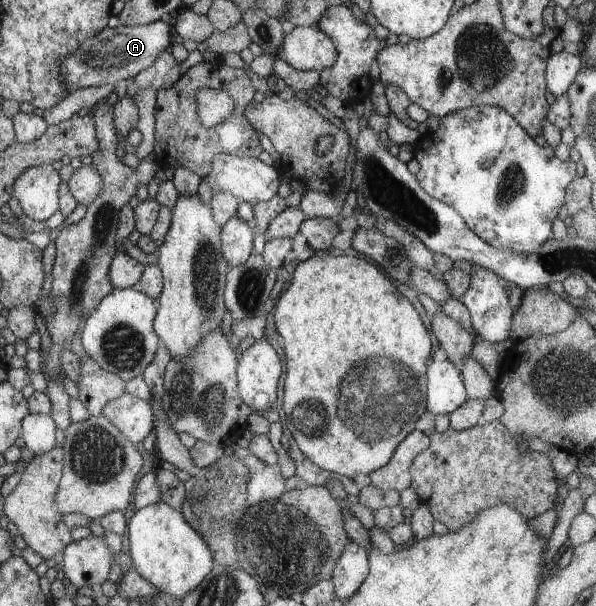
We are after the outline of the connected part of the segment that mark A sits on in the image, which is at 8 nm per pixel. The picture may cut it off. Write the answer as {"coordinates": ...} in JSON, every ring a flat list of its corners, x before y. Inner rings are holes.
{"coordinates":[[162,20,146,25,120,24,114,28,104,28,97,35,84,40,81,48,72,55,64,57,58,69,62,72,62,77,67,79,69,84,74,84,75,88,117,84,152,67,171,44,169,38,171,38,171,26]]}

